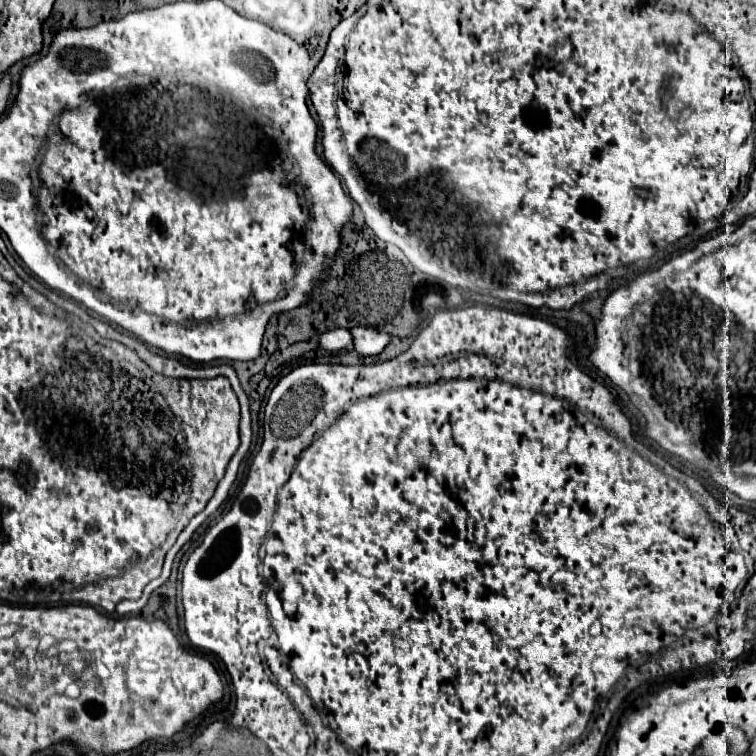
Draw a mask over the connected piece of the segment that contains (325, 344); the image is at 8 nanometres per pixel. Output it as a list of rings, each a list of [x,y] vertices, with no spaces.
[[[334,328],[320,336],[320,346],[324,350],[336,352],[336,350],[350,350],[352,348],[352,332],[350,328]]]

